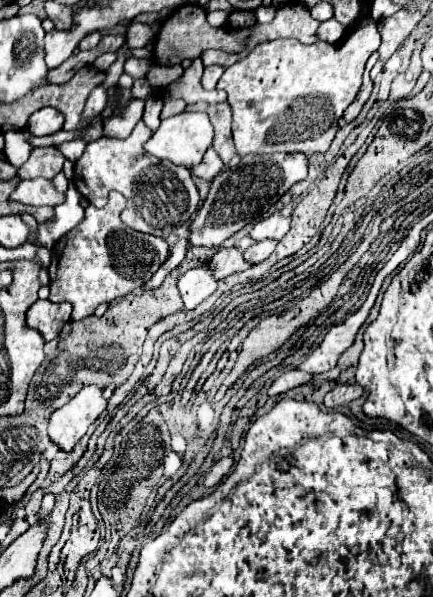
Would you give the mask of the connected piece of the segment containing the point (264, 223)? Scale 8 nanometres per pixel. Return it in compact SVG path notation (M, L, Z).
M278 210L272 216L268 216L266 220L260 220L252 228L250 236L254 240L262 240L262 238L278 238L280 240L280 238L284 238L286 230L290 230L288 226L290 226L290 214L282 214L282 210Z

